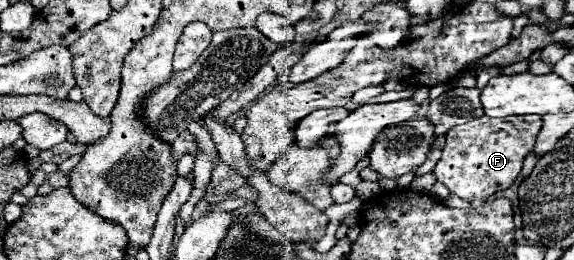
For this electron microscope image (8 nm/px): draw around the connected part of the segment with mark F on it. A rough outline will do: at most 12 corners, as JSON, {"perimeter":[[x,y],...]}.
{"perimeter":[[480,116],[432,174],[462,200],[510,188],[542,118]]}

